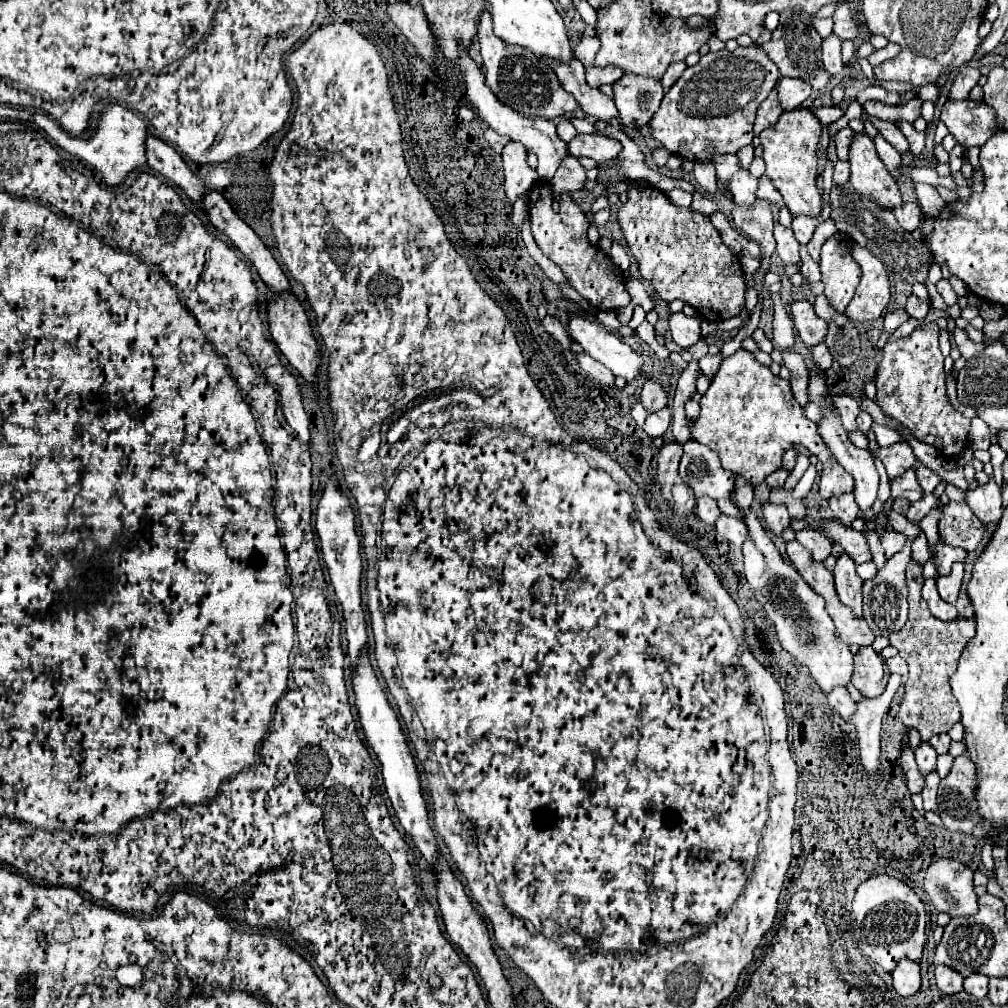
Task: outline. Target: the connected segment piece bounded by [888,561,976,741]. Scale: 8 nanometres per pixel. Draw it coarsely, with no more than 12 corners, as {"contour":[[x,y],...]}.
{"contour":[[910,561],[908,623],[890,645],[908,663],[898,719],[922,741],[960,721],[948,677],[974,617],[940,621]]}

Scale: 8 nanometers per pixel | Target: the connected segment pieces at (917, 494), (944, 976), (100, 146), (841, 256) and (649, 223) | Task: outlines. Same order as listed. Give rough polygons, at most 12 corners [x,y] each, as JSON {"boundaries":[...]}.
{"boundaries":[[[912,469],[892,479],[892,497],[922,499],[924,491]],[[936,965],[936,985],[942,993],[962,991],[960,973]],[[108,103],[92,137],[68,135],[48,115],[32,121],[108,185],[146,165],[142,117]],[[838,233],[822,245],[826,299],[844,313],[860,267]],[[630,185],[618,225],[642,279],[706,321],[738,315],[740,257],[710,219]]]}

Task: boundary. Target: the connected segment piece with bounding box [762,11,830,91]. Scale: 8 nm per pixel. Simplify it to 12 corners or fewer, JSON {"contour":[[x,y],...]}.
{"contour":[[804,11],[780,13],[762,49],[780,75],[824,91],[822,37]]}

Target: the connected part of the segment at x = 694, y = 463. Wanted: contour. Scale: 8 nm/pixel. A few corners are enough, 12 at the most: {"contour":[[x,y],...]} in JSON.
{"contour":[[694,439],[680,477],[696,497],[730,499],[734,475]]}

